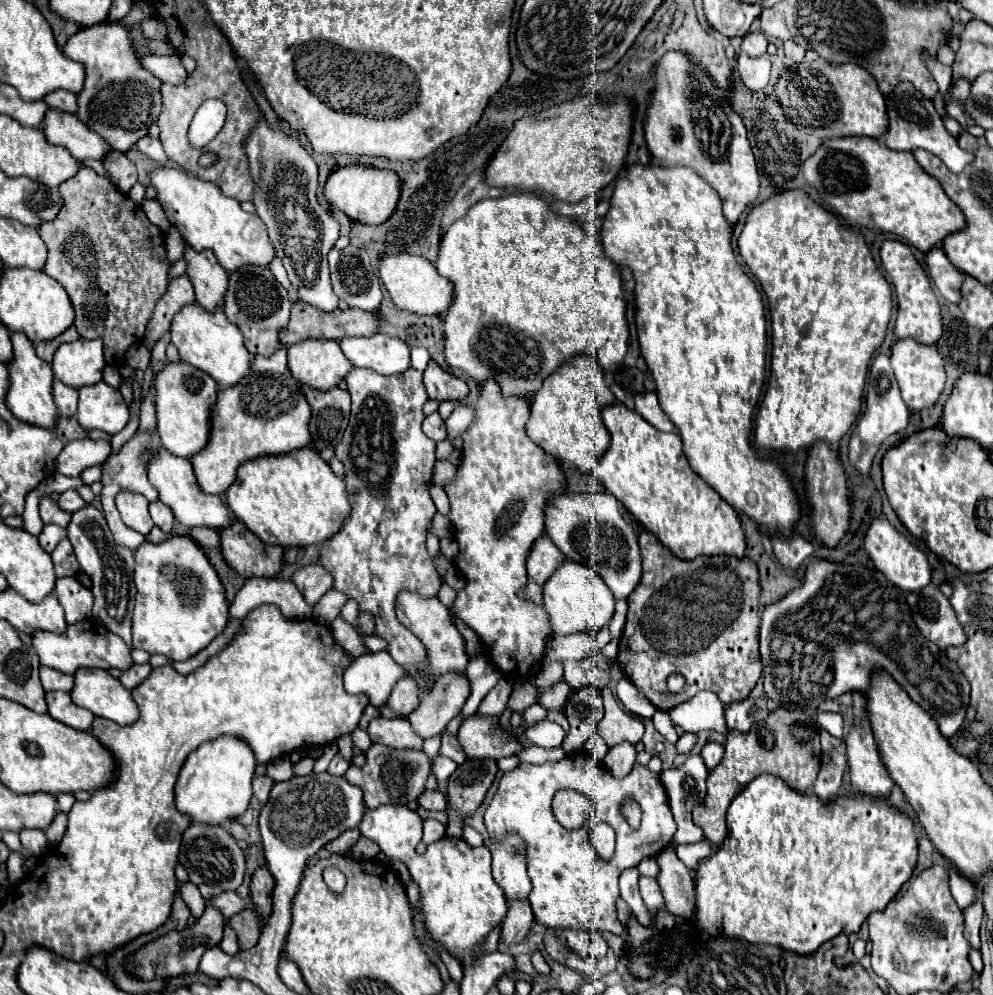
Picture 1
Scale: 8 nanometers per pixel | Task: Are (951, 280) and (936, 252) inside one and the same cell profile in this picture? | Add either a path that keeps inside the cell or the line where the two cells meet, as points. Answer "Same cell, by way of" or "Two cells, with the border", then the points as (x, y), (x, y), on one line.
Same cell, by way of (947, 266)

